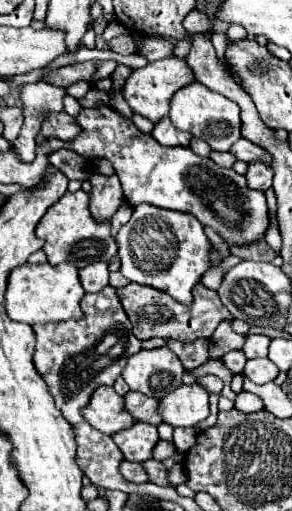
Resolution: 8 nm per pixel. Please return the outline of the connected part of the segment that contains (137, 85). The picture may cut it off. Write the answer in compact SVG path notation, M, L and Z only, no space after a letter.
M165 58L161 62L149 62L147 66L133 70L131 76L123 84L123 94L125 94L125 100L127 100L127 104L131 106L133 112L149 118L151 122L159 122L163 116L169 114L169 102L171 102L173 94L179 88L191 84L193 80L195 80L193 70L187 66L185 60Z

